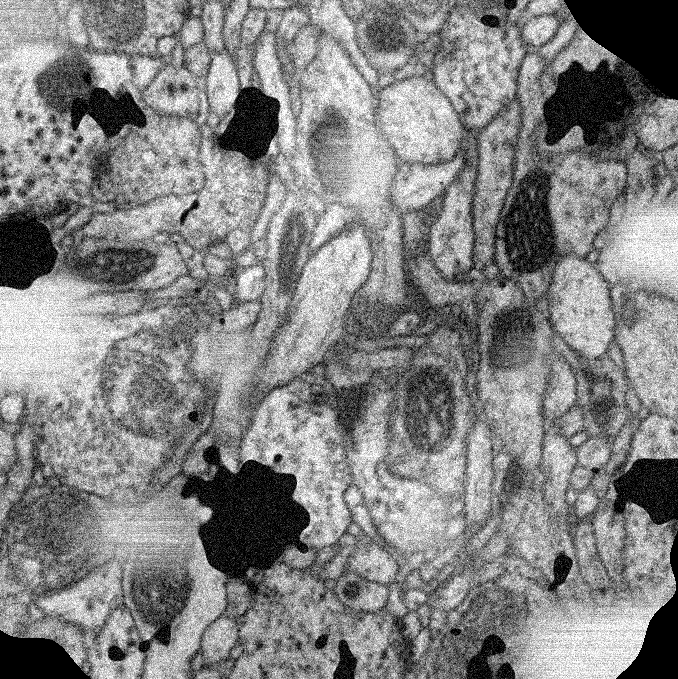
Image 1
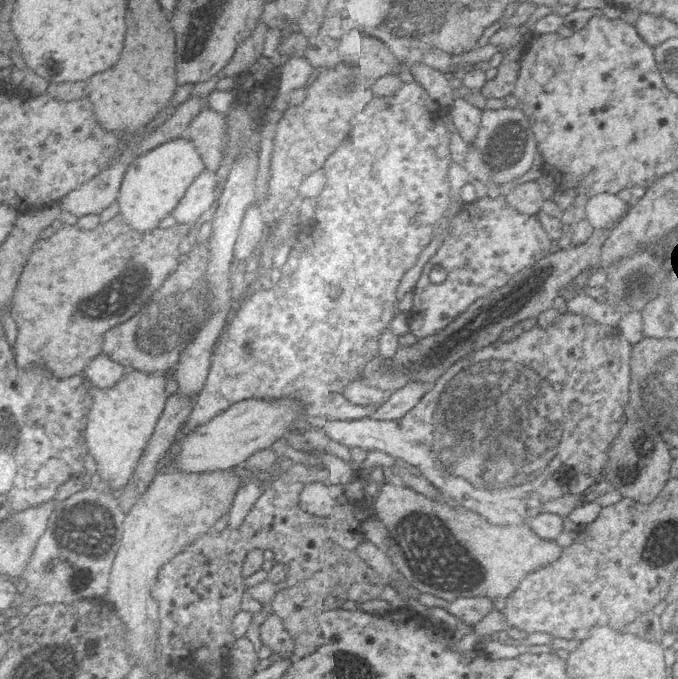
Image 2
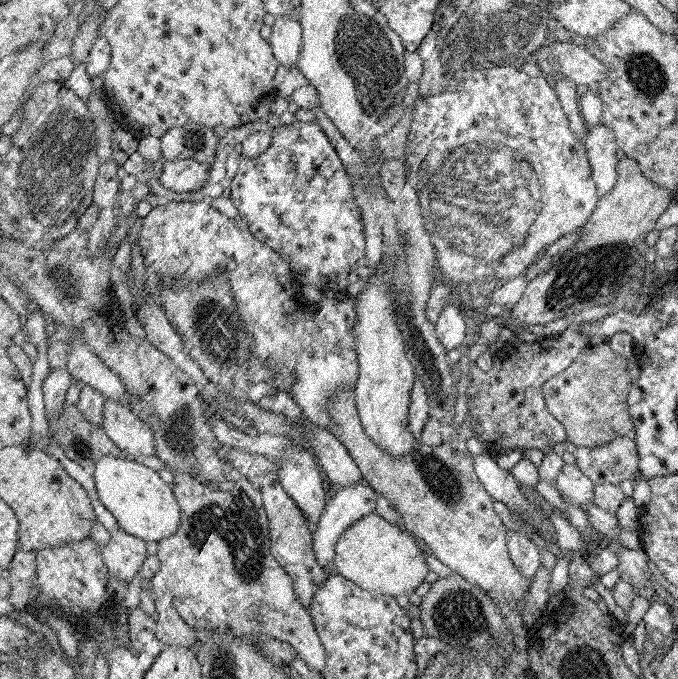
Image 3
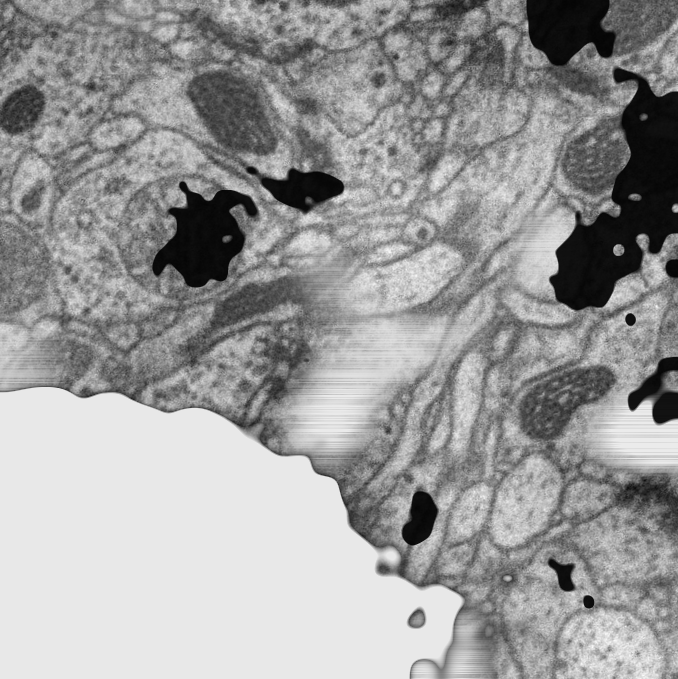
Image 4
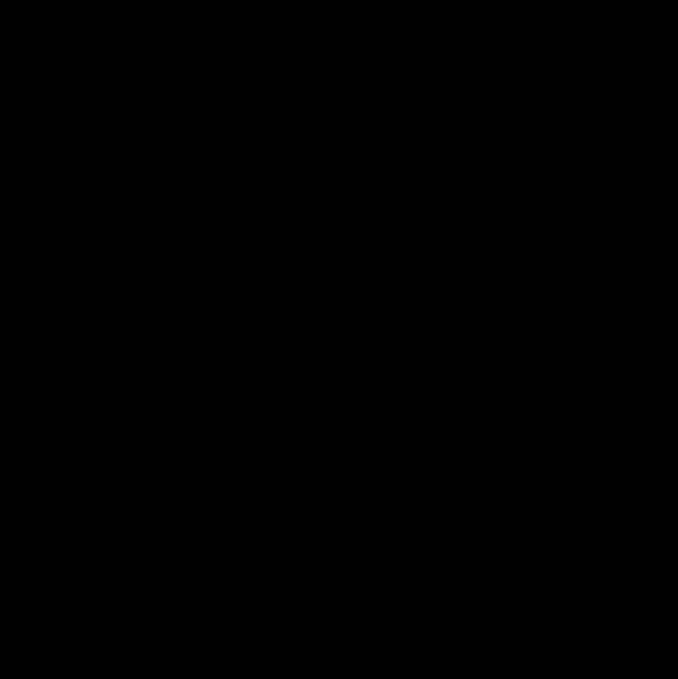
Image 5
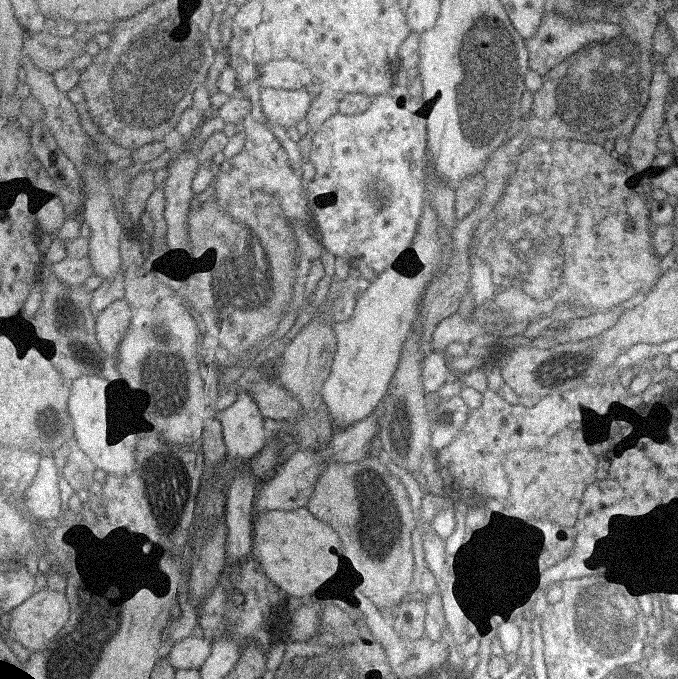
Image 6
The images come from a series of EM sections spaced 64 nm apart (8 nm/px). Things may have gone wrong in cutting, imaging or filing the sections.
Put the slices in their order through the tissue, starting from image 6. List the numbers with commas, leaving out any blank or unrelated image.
6, 1, 3, 4, 2

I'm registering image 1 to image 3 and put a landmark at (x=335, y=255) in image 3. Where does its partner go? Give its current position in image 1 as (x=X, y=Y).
(x=288, y=421)

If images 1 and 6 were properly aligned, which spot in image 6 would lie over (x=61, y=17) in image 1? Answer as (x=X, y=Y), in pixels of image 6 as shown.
(x=659, y=607)

